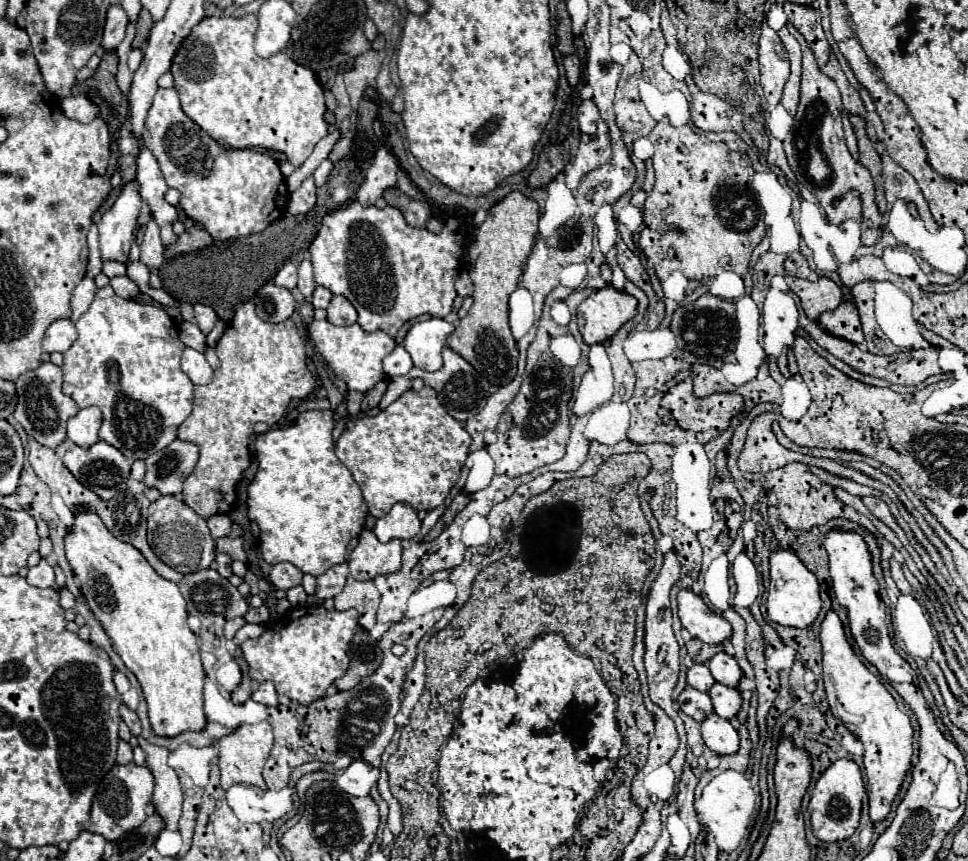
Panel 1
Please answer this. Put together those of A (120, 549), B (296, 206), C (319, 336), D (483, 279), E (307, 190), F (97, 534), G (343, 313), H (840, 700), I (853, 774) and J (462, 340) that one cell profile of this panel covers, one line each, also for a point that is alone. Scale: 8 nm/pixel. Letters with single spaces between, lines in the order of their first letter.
A F
B E
C
D J
G
H
I

